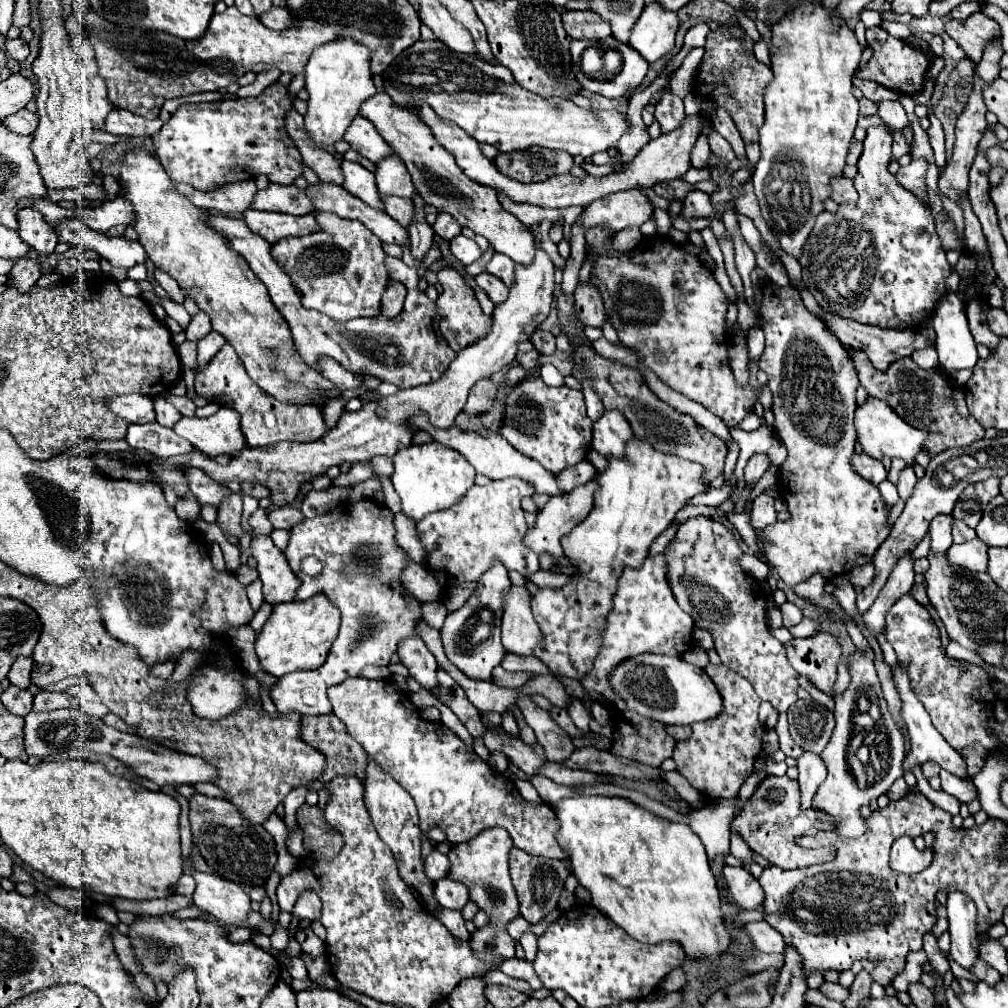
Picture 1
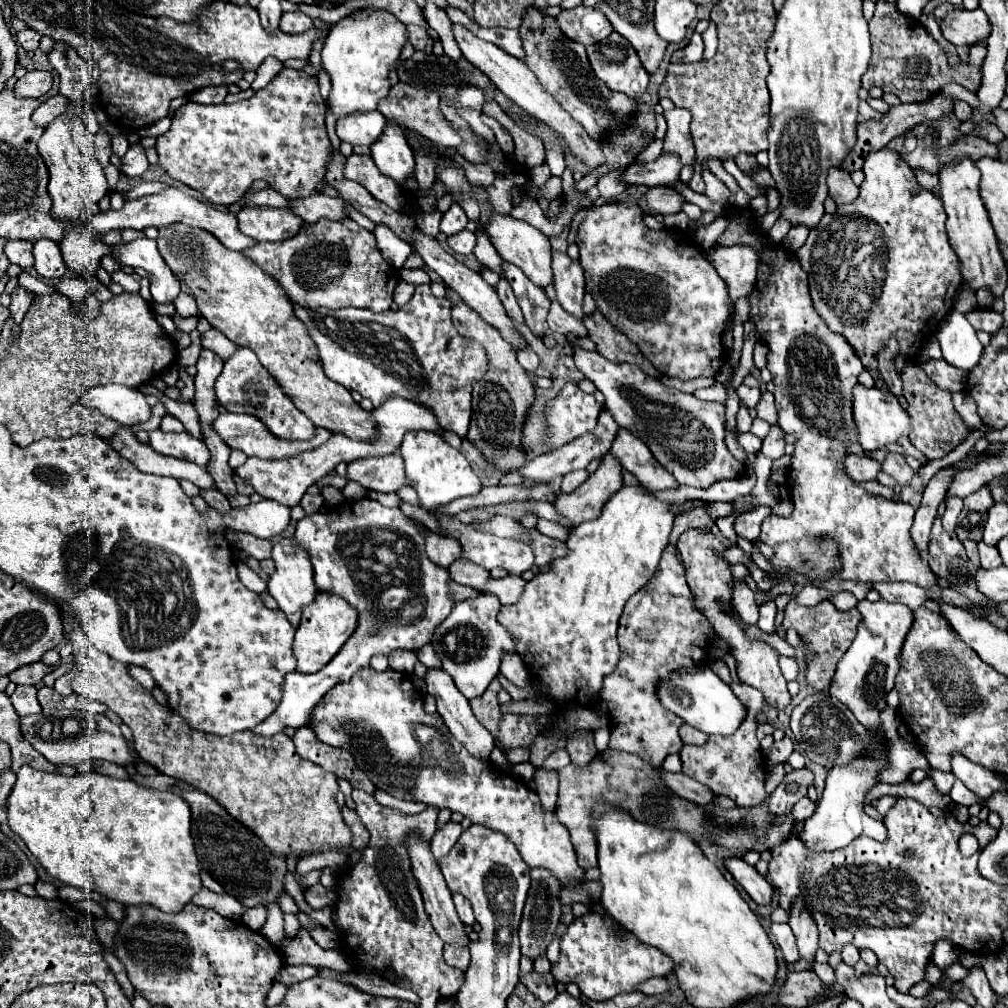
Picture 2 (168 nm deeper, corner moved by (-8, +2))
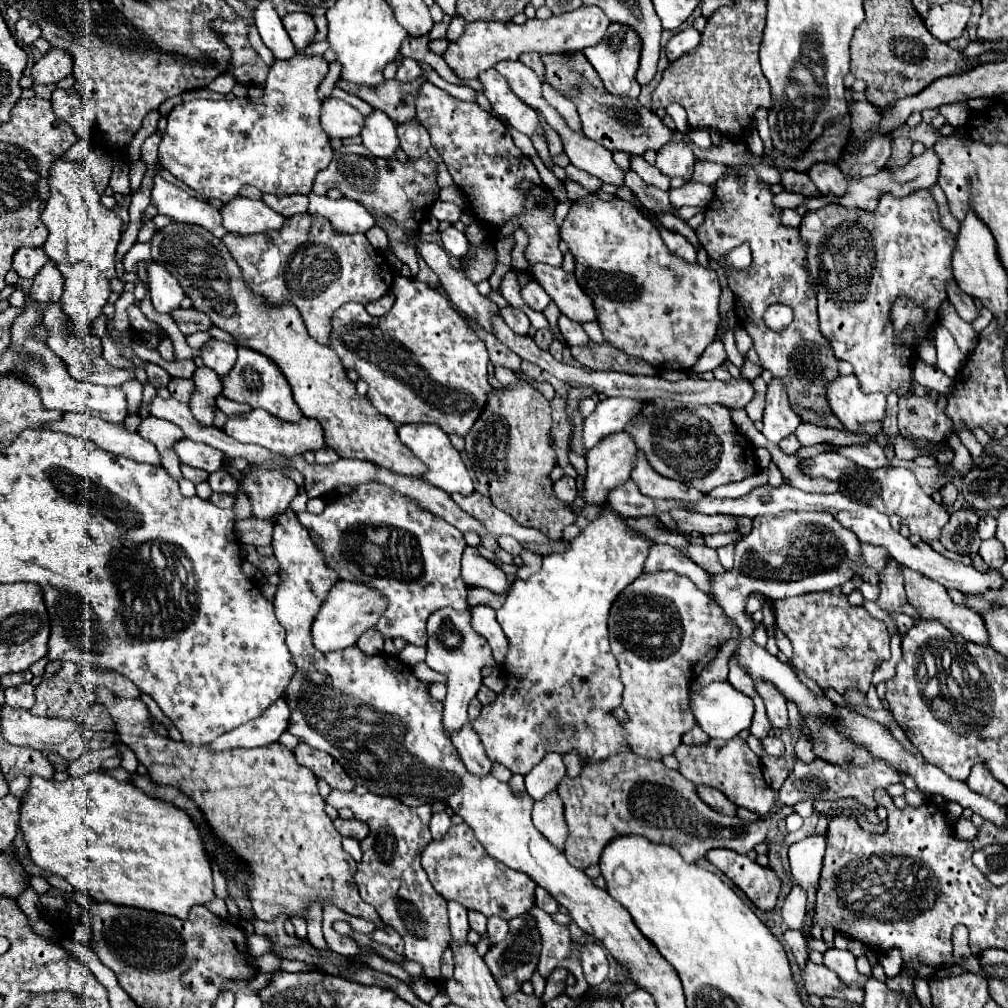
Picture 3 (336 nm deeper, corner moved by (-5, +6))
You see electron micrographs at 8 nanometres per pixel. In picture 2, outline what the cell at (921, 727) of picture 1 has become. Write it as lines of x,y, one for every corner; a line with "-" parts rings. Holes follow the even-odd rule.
955,753
953,755
953,775
969,789
973,791
977,797
991,797
993,793
999,791
1007,791
1003,781
989,769
985,769
979,763
973,763
969,759
965,759
963,755

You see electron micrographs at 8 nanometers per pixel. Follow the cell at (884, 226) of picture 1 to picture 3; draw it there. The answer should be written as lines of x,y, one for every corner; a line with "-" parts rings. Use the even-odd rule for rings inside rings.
914,191
906,197
882,195
876,211
860,211
846,209
838,203
830,203
818,211
808,211
800,225
800,237
806,243
806,261
808,275
816,285
818,297
818,315
820,315
820,331
832,343
834,355
842,361
848,361
854,367
854,375
860,379
860,385
866,393
882,391
906,395
912,385
912,341
914,327
908,325
900,343
894,337
890,309
898,297
912,299
918,307
924,309
924,323
932,325
938,319
940,305
948,299
948,283
952,281
950,257
954,249
956,237
942,227
938,215
938,203
930,195
930,191

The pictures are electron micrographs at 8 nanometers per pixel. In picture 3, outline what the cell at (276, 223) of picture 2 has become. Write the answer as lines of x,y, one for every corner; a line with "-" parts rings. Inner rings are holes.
236,197
222,207
222,225
230,233
264,233
268,229
284,227
286,217
272,211
264,201

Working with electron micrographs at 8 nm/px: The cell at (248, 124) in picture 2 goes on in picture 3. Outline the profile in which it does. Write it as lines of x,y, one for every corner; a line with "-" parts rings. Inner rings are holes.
294,55
288,61
276,61
270,67
264,83
264,97
260,99
194,99
176,105
168,115
168,127
158,149
158,163
190,189
198,191
200,197
220,199
222,203
232,201
244,185
254,185
260,191
274,195
308,195
312,191
316,173
326,169
334,155
330,139
320,123
322,101
316,95
318,85
326,77
326,73
328,63
322,57

